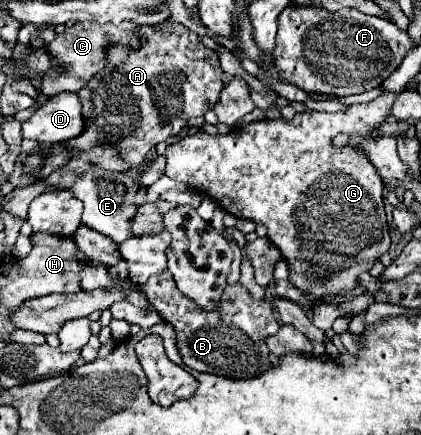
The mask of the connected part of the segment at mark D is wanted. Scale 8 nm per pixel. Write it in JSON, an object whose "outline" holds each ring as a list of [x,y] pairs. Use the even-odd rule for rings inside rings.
{"outline":[[[59,93],[47,99],[43,107],[39,107],[31,119],[23,123],[23,139],[35,139],[39,143],[63,143],[79,137],[85,129],[83,113],[81,113],[81,101],[77,93]]]}

